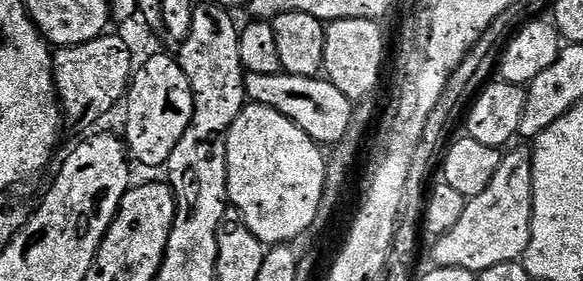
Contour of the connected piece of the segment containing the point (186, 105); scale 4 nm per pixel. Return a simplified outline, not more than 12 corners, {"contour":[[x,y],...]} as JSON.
{"contour":[[177,60],[137,66],[124,144],[165,166],[188,131],[194,92]]}

